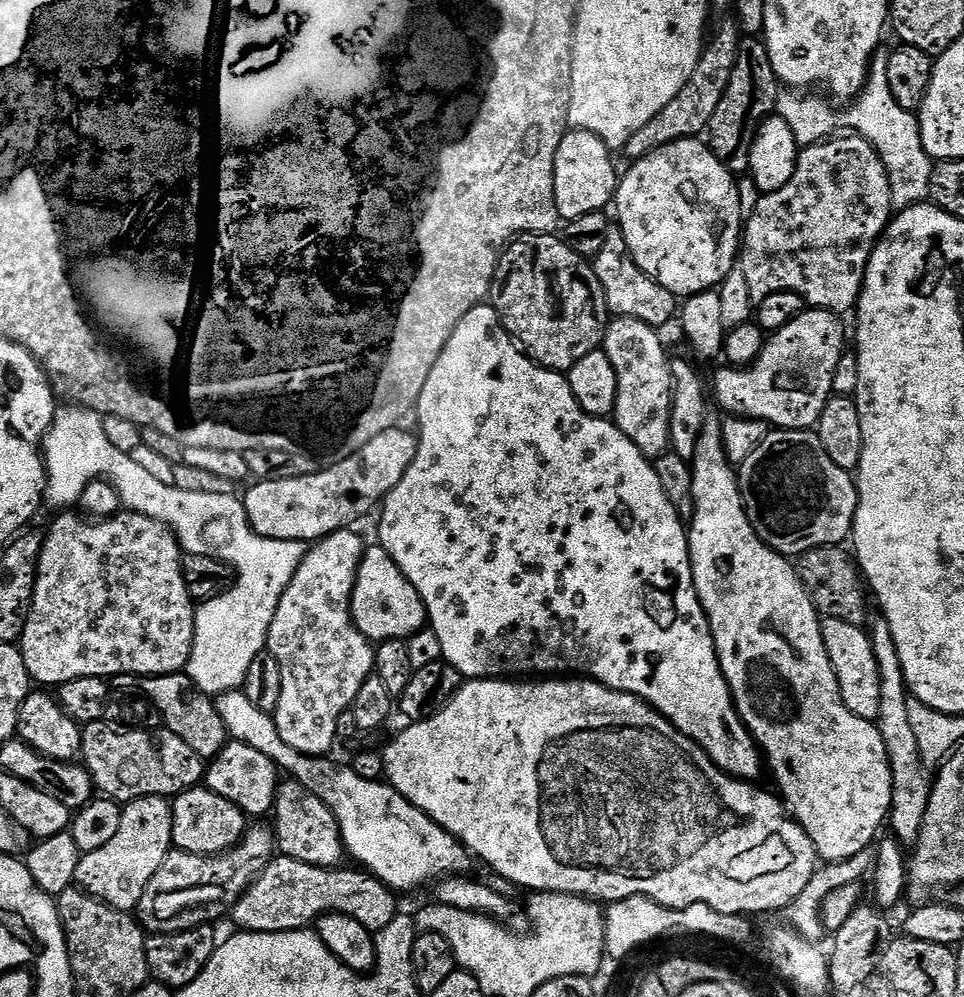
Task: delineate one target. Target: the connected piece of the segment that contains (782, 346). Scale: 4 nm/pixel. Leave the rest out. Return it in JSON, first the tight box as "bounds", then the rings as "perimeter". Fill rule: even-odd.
{"bounds":[710,310,846,429],"perimeter":[[[805,310],[782,330],[771,333],[765,339],[760,357],[747,366],[724,366],[724,369],[710,380],[710,388],[716,391],[716,400],[733,416],[747,416],[749,420],[765,420],[776,428],[811,429],[820,420],[828,397],[833,395],[832,379],[838,358],[846,351],[844,328],[837,317],[830,312]]]}

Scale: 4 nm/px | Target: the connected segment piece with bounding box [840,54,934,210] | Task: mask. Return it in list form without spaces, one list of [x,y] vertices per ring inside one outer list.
[[[877,54],[872,58],[872,67],[868,81],[864,84],[860,95],[847,105],[840,120],[849,124],[855,135],[869,140],[874,150],[882,158],[882,166],[886,166],[886,174],[890,178],[893,209],[909,208],[915,204],[923,204],[928,200],[930,190],[930,174],[933,159],[926,154],[922,146],[922,134],[917,113],[902,110],[898,102],[894,102],[894,94],[890,94],[890,82],[886,82],[887,55]]]

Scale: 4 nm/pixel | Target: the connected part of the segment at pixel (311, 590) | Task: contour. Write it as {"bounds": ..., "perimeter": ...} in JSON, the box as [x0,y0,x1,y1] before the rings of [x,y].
{"bounds":[266,530,376,757],"perimeter":[[[355,530],[335,532],[315,541],[292,573],[292,581],[280,595],[274,622],[270,622],[266,650],[274,654],[278,666],[282,666],[282,698],[278,698],[274,713],[278,734],[282,734],[282,742],[307,756],[327,757],[331,753],[328,751],[332,743],[338,740],[335,730],[339,716],[351,709],[354,698],[358,698],[358,690],[362,690],[362,682],[374,674],[376,650],[373,641],[367,640],[352,621],[352,592],[356,588],[356,571],[365,547],[365,537]]]}

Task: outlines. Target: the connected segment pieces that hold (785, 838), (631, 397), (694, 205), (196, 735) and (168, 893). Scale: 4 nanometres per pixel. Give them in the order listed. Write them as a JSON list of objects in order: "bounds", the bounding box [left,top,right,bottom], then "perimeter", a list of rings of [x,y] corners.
[{"bounds":[382,678,817,916],"perimeter":[[[512,678],[469,679],[467,682],[461,683],[459,690],[452,695],[452,699],[448,701],[446,707],[440,709],[439,712],[435,712],[430,718],[417,720],[404,726],[408,728],[402,729],[385,748],[382,748],[384,776],[387,783],[398,789],[415,808],[425,812],[435,824],[442,826],[451,836],[455,836],[477,861],[485,860],[493,868],[491,871],[495,875],[506,878],[520,890],[528,888],[527,890],[532,892],[565,892],[571,896],[583,896],[597,902],[615,902],[625,900],[631,896],[645,896],[654,902],[658,902],[664,908],[685,908],[695,904],[705,904],[727,916],[744,916],[749,914],[748,912],[776,912],[779,908],[784,910],[796,901],[798,894],[802,894],[802,890],[806,890],[808,877],[814,868],[812,860],[817,859],[816,847],[814,842],[810,842],[810,834],[806,834],[806,830],[802,830],[802,826],[792,819],[786,811],[785,805],[775,795],[772,797],[768,792],[759,792],[758,789],[752,788],[756,786],[751,783],[738,780],[735,776],[727,776],[695,742],[690,738],[686,738],[665,716],[660,715],[653,708],[649,708],[637,696],[631,696],[625,692],[616,692],[613,688],[607,688],[604,684],[598,684],[595,680],[587,678],[544,678],[536,682],[540,684],[528,683],[532,682],[517,682]]]},{"bounds":[602,316,672,458],"perimeter":[[[618,316],[608,321],[602,351],[610,358],[617,378],[618,394],[614,423],[638,446],[643,456],[655,458],[669,451],[672,413],[672,367],[670,355],[660,341],[661,333],[638,318]]]},{"bounds":[614,138,742,294],"perimeter":[[[693,138],[690,140],[679,140],[673,144],[667,144],[661,148],[655,148],[649,156],[644,156],[641,160],[635,161],[631,165],[632,169],[628,173],[619,177],[616,194],[614,197],[614,209],[620,232],[626,238],[628,253],[632,260],[647,276],[654,278],[666,290],[677,294],[691,294],[693,292],[710,292],[721,285],[727,274],[734,267],[734,261],[737,259],[742,243],[742,212],[740,216],[740,196],[736,193],[736,184],[733,173],[729,172],[728,167],[711,150],[703,139]]]},{"bounds":[134,672,230,762],"perimeter":[[[184,672],[162,674],[161,676],[137,676],[134,684],[140,687],[139,695],[161,712],[163,727],[178,734],[194,754],[198,754],[206,762],[217,756],[229,743],[230,737],[226,730],[226,722],[222,722],[222,714],[218,714],[216,701],[208,696]]]},{"bounds":[138,822,278,934],"perimeter":[[[256,822],[256,824],[245,831],[243,838],[237,842],[237,844],[228,849],[227,852],[220,852],[216,856],[199,856],[198,854],[190,854],[189,852],[182,852],[179,850],[173,850],[168,853],[168,856],[162,862],[162,866],[158,870],[158,874],[154,874],[154,878],[150,878],[150,886],[146,886],[146,894],[142,894],[142,902],[138,909],[138,919],[145,929],[149,933],[159,934],[161,932],[185,932],[191,928],[199,928],[201,924],[212,924],[216,922],[219,916],[227,917],[231,913],[232,907],[238,902],[240,895],[245,892],[247,888],[252,884],[252,881],[264,871],[264,867],[270,863],[271,860],[277,855],[278,849],[276,847],[276,833],[271,827],[268,828],[264,825],[264,822]]]}]

